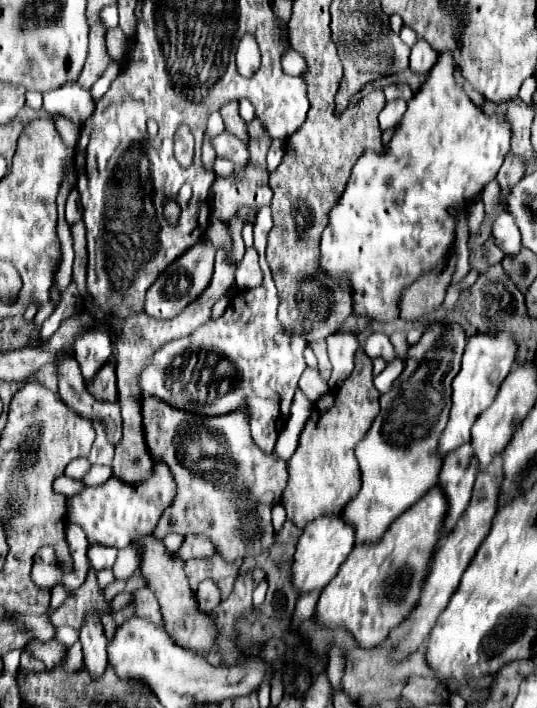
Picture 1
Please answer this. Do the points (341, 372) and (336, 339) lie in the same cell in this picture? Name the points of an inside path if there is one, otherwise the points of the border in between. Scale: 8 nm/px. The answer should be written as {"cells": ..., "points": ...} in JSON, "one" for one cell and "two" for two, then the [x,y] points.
{"cells":"one","points":[[338,363]]}

